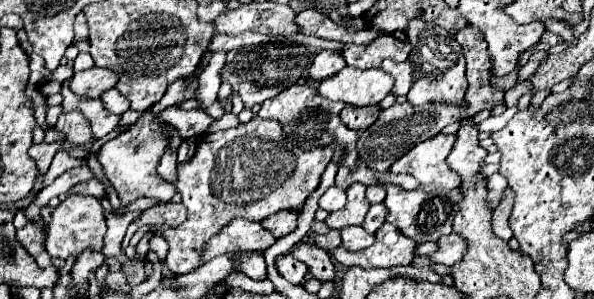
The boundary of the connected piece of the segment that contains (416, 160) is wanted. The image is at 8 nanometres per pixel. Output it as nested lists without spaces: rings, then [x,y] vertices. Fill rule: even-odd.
[[[435,135],[419,145],[415,145],[407,155],[403,155],[391,167],[393,173],[413,175],[423,191],[433,189],[455,189],[461,185],[461,177],[449,169],[447,155],[455,143],[455,135]]]

